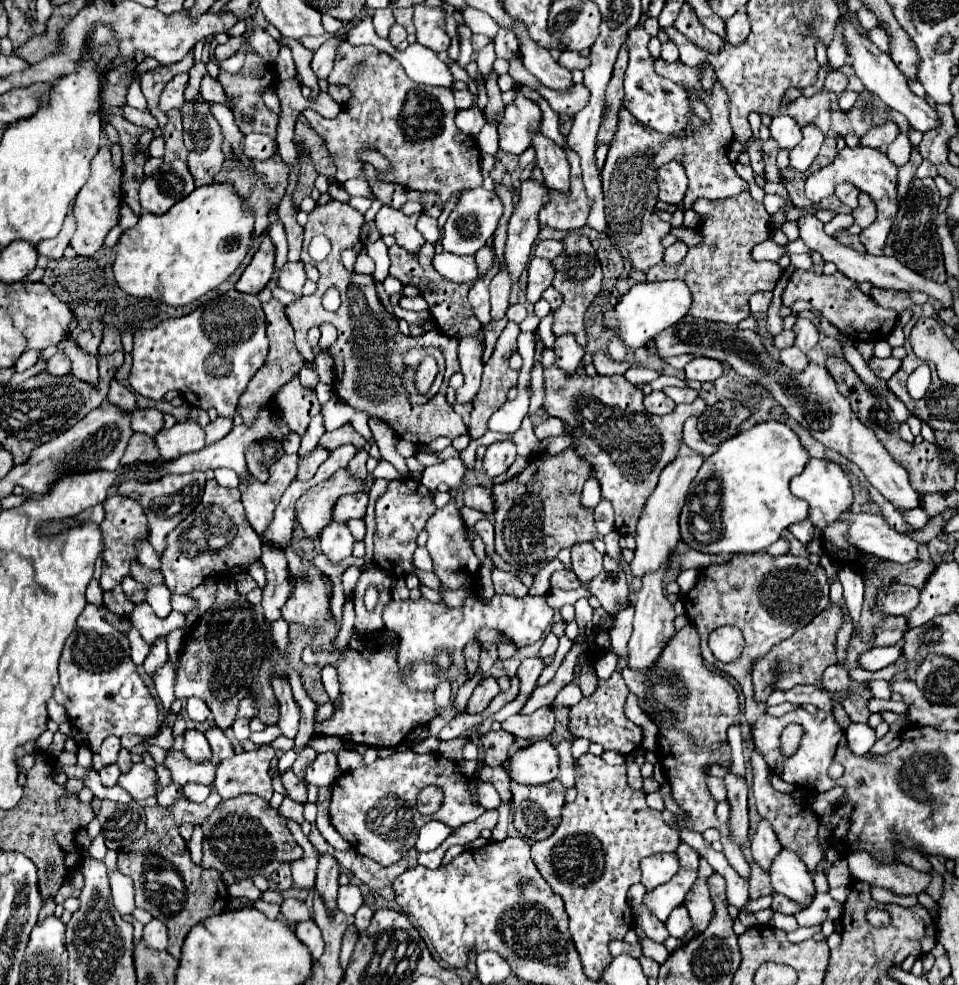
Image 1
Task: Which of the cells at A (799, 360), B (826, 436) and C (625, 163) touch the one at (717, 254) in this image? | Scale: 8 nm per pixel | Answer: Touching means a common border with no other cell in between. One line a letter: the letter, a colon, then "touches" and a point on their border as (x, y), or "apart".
A: apart
B: touches (710, 320)
C: touches (724, 197)

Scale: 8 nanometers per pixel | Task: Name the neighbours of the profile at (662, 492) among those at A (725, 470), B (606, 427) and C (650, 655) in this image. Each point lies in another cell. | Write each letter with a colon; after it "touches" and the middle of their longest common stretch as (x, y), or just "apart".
A: touches (685, 502)
B: touches (655, 486)
C: touches (654, 571)

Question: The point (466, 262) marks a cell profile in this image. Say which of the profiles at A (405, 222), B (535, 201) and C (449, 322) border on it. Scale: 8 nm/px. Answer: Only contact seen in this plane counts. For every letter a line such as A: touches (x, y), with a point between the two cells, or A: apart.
A: apart
B: apart
C: touches (445, 277)

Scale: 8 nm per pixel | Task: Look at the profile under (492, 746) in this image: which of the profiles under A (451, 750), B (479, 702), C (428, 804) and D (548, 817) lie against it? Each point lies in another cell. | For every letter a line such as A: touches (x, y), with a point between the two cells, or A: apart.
A: apart
B: apart
C: apart
D: apart

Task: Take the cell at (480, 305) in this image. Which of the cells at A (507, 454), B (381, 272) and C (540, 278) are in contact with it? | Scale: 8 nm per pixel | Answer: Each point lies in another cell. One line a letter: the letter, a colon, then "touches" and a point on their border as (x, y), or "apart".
A: apart
B: apart
C: apart

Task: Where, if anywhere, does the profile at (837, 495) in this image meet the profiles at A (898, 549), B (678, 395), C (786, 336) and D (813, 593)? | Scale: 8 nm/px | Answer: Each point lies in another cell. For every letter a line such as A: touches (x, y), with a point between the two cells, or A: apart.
A: touches (841, 513)
B: apart
C: apart
D: apart

